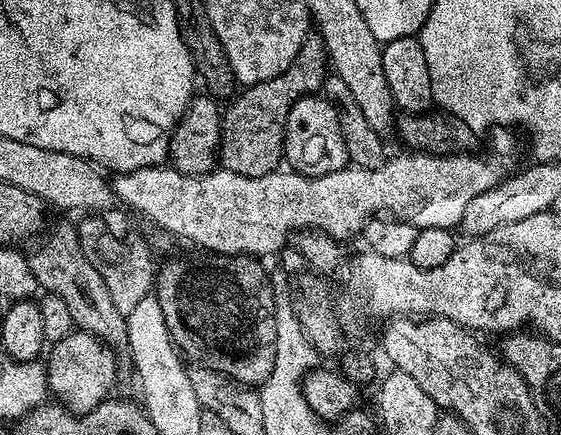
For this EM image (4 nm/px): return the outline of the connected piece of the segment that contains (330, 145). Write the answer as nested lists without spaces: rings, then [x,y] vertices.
[[[310,95],[301,97],[293,104],[285,124],[285,152],[283,157],[287,165],[289,161],[288,168],[292,172],[301,173],[305,177],[331,175],[350,164],[347,143],[343,139],[343,131],[339,131],[339,115],[335,115],[335,107],[331,107],[331,103],[326,101],[324,96]]]

